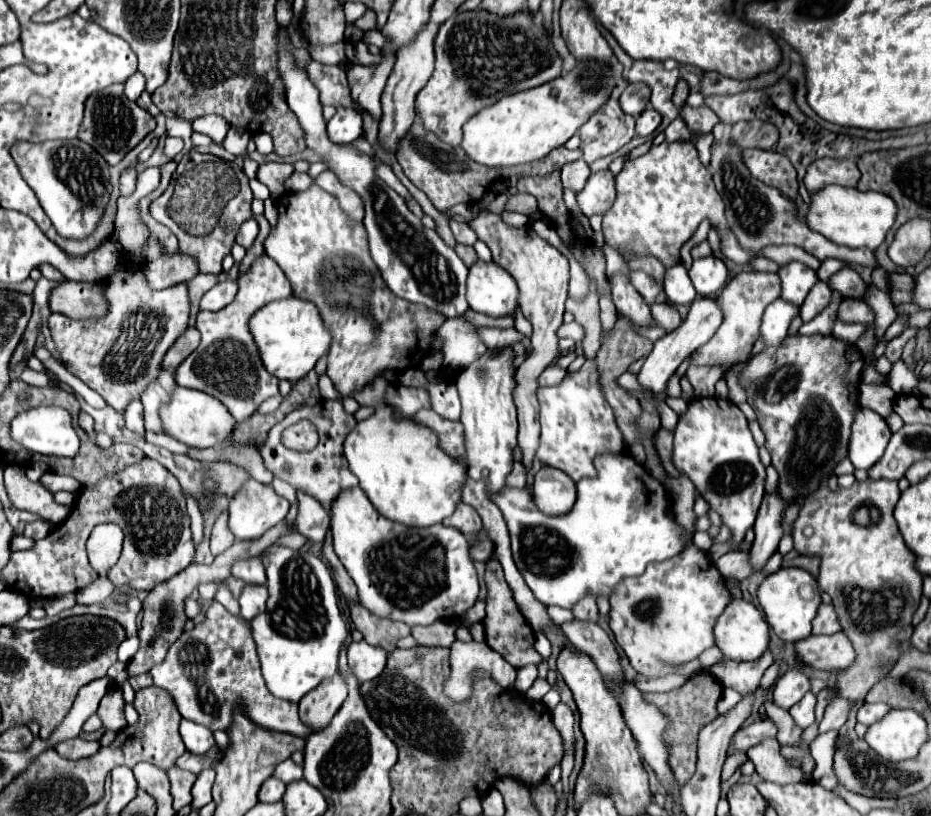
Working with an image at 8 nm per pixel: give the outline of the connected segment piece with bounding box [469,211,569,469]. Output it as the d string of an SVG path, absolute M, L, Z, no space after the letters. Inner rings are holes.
M481 211L475 219L469 221L469 227L477 233L477 237L487 243L493 253L493 261L509 271L509 275L517 281L521 291L521 313L533 323L531 345L533 353L523 361L523 365L515 371L515 407L519 413L519 447L523 449L523 465L529 469L535 449L539 445L539 403L537 403L537 377L543 373L545 367L553 363L559 355L559 337L557 331L563 325L565 313L565 299L569 291L569 261L543 237L535 233L531 223L523 227L511 227L503 223L501 215ZM509 263L509 269L507 269Z

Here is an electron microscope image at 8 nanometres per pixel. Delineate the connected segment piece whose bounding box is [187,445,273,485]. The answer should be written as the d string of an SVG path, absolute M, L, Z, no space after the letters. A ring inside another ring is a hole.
M245 445L245 447L225 447L225 449L195 449L195 447L189 447L187 449L187 455L195 461L201 461L201 463L211 463L211 461L231 461L231 463L237 463L245 469L249 469L251 477L263 485L271 485L273 481L273 475L265 469L263 461L261 461L261 455L259 455L259 449L255 449L253 445Z

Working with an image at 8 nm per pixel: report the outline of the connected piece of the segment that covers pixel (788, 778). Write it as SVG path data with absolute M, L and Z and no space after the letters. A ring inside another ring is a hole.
M767 737L753 749L749 749L747 757L755 763L755 769L761 779L773 783L797 783L803 779L801 769L789 769L785 759L779 753L779 741L775 737Z

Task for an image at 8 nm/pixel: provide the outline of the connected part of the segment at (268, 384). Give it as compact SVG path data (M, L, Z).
M267 255L259 257L251 269L237 279L239 293L233 303L229 303L221 311L199 311L195 327L201 333L199 347L175 369L175 383L179 387L189 387L203 391L215 399L219 399L235 421L247 421L259 405L277 395L279 379L269 375L261 363L257 343L249 331L249 319L261 307L271 301L291 297L291 285L287 277L281 273L281 267L269 259Z

